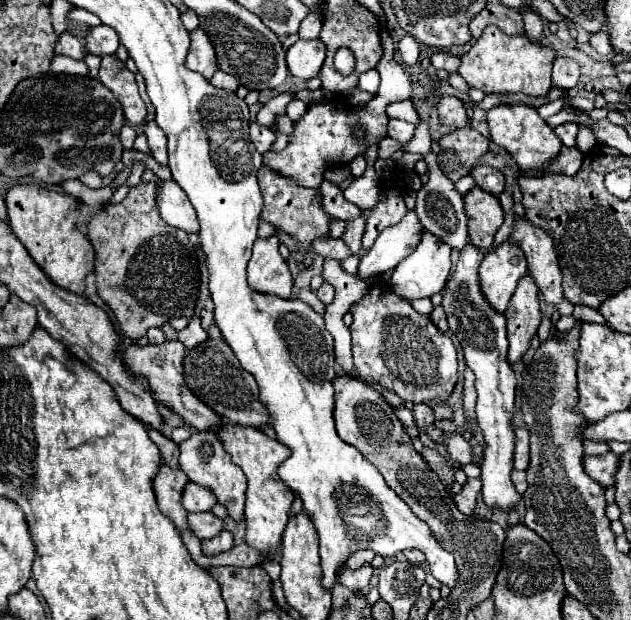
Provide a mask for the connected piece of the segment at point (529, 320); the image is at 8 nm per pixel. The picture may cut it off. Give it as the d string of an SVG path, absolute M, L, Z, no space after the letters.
M530 273L520 277L518 287L508 303L506 309L506 329L508 329L508 359L510 363L516 363L524 357L530 339L536 335L542 313L540 313L540 301L538 301L538 287Z

